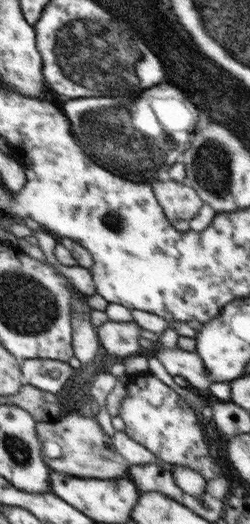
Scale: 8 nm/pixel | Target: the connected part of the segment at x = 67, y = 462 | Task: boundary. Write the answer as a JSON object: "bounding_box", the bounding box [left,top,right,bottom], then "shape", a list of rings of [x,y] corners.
{"bounding_box":[36,412,129,480],"shape":[[[72,412],[62,422],[38,422],[36,424],[37,436],[43,446],[43,458],[46,466],[54,472],[64,472],[70,476],[80,476],[86,479],[108,480],[127,476],[129,473],[128,461],[121,456],[112,444],[112,437],[106,435],[96,416],[84,416],[80,412]]]}

